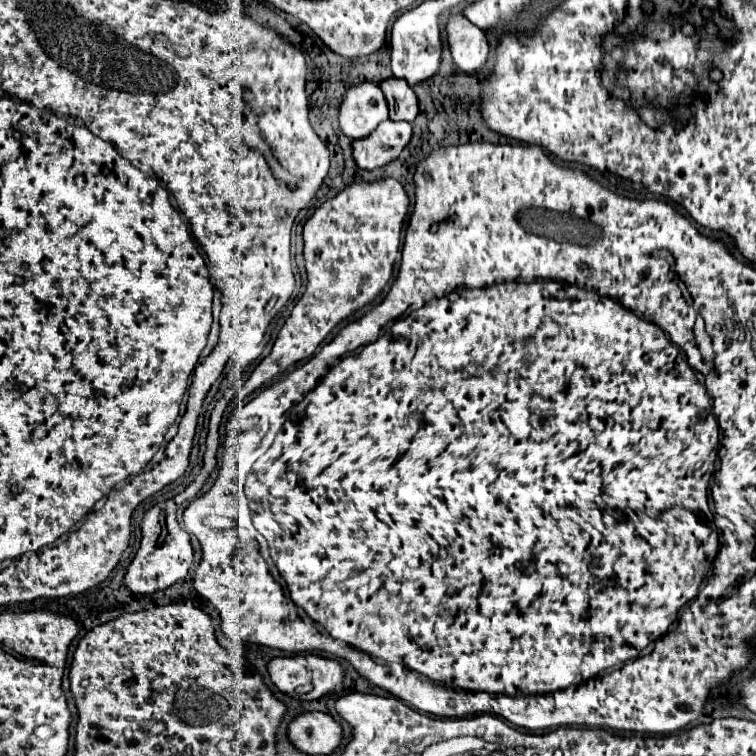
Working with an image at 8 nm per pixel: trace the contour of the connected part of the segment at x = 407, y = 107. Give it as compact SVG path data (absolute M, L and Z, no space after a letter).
M397 77L385 79L381 83L381 89L385 97L393 97L393 101L389 101L391 121L409 121L409 123L415 121L415 117L419 115L419 99L403 79Z

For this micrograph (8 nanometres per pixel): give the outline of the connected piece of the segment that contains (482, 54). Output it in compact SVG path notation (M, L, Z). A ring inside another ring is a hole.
M451 15L447 23L449 47L455 65L463 73L479 73L487 65L489 41L487 35L467 21L463 15Z

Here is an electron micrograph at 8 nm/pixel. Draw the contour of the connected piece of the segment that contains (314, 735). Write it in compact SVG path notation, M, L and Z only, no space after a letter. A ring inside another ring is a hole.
M311 711L289 725L291 743L307 755L331 755L343 739L343 727L327 713Z

